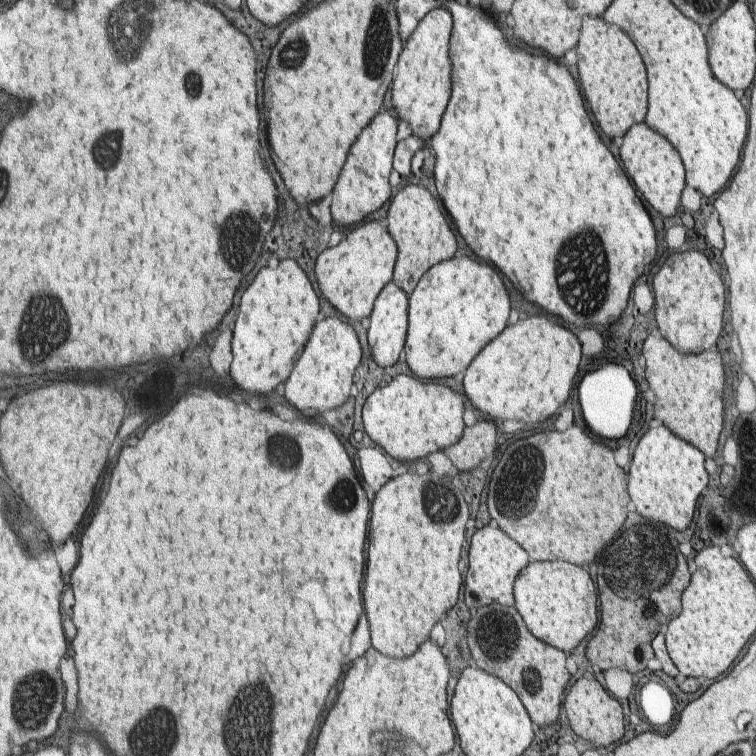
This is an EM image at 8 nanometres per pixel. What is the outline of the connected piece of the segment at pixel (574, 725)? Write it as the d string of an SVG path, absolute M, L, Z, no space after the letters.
M589 675L572 684L572 688L566 694L564 710L572 730L584 740L592 742L597 748L607 748L610 744L618 743L618 740L624 736L622 704L614 700L604 690L604 686Z

